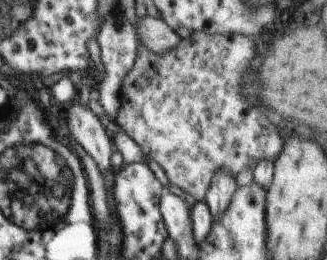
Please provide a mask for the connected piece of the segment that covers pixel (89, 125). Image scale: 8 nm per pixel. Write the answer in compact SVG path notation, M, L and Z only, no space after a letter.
M77 99L68 109L67 124L75 142L95 160L104 176L111 169L111 155L115 151L112 138L107 135L105 121Z

